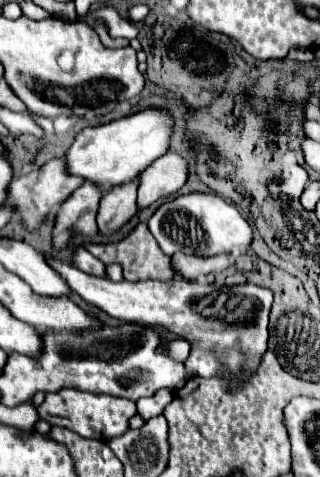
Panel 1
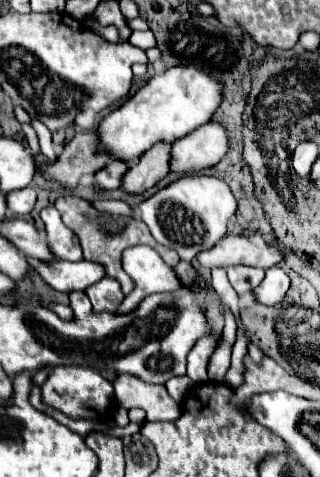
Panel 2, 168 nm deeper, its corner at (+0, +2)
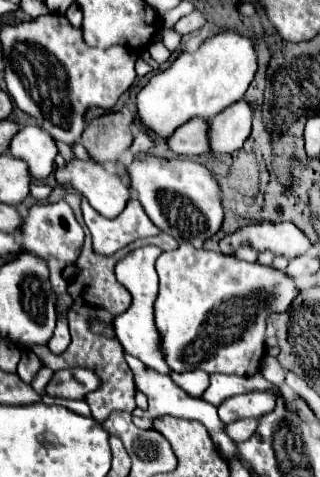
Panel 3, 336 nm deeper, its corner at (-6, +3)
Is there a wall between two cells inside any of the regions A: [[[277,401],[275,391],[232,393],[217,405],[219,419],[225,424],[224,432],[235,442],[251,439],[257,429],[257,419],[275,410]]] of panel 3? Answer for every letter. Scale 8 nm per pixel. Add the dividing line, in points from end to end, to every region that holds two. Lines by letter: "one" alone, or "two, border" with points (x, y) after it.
A: two, border (256, 419), (242, 417), (225, 424)

